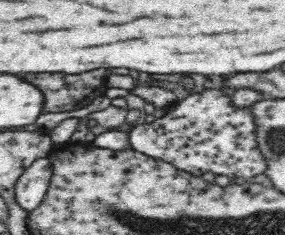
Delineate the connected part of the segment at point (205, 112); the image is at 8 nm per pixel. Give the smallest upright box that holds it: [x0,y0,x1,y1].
[128,90,268,182]

